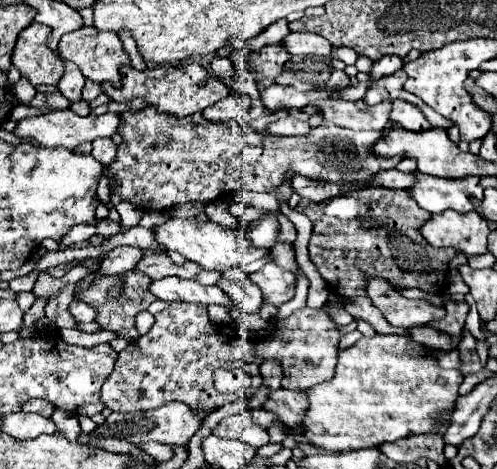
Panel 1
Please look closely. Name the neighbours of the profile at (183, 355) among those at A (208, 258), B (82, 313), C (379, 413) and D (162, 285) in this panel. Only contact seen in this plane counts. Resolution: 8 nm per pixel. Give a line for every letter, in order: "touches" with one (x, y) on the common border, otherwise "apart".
A: apart
B: apart
C: touches (328, 379)
D: touches (189, 302)

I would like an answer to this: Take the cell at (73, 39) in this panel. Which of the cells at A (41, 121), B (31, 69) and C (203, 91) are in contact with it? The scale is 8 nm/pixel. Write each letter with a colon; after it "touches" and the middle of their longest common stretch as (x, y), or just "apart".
A: apart
B: touches (60, 57)
C: touches (119, 78)

